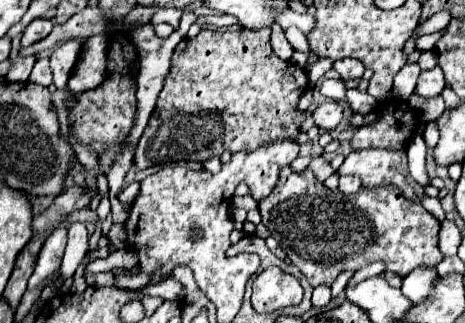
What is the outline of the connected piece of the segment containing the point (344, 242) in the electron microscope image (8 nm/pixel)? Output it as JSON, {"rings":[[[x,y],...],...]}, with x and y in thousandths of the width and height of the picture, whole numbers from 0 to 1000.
{"rings":[[[622,514],[604,526],[600,576],[557,625],[561,687],[574,700],[583,731],[613,774],[617,799],[647,836],[647,848],[669,873],[669,885],[712,885],[738,836],[772,836],[802,811],[824,811],[832,836],[871,861],[892,830],[935,830],[953,786],[944,774],[944,681],[918,656],[905,632],[875,625],[858,613],[858,588],[772,588],[746,607],[729,588],[703,588],[673,533],[656,526],[647,539],[626,533]]]}

